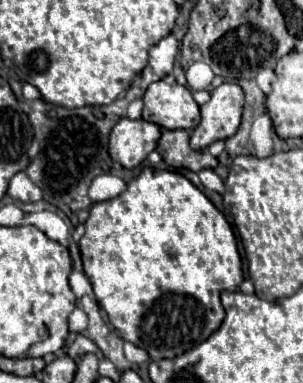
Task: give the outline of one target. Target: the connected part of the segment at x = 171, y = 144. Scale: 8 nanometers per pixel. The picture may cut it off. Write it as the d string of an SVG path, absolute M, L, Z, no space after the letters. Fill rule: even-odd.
M164 130L156 150L170 168L188 168L192 172L200 172L204 168L216 168L218 164L218 160L206 148L190 148L186 130Z

